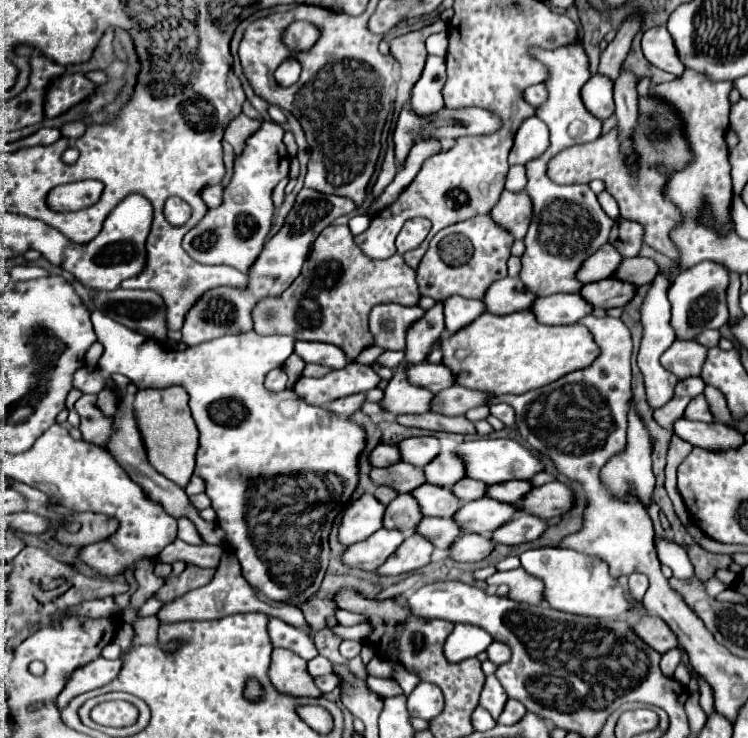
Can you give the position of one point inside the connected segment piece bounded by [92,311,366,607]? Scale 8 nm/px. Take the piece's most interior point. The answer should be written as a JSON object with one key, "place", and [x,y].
{"place":[245,430]}

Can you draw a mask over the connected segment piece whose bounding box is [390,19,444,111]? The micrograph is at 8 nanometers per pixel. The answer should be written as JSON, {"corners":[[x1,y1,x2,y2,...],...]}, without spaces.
{"corners":[[436,19,432,25,426,25,418,31,410,31,406,35,394,37,390,41,390,53,394,55,394,59,400,63,400,81,398,81,398,97,394,101,394,109,400,111,402,105,408,101,410,97,410,89,414,85,414,81,418,81,422,69,424,69,424,61,426,61,426,49,424,49,424,41,428,35,444,31,444,23,442,19]]}

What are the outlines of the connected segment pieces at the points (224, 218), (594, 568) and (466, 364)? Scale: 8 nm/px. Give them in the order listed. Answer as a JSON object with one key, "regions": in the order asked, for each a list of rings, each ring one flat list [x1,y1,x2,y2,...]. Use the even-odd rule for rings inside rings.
{"regions":[[[262,121,260,129,246,139,242,153,234,159,234,175,224,189,222,205,208,209,198,225,182,239,184,251,194,261,204,265,230,265,242,273,256,261,272,223,272,189,288,177,290,169,290,157,282,139,284,129,274,121]],[[540,547,524,551,520,555,520,561,530,575,536,575,544,581,546,585,544,597,552,609,596,619,618,619,630,609,630,603,626,601,622,587,618,585,616,579,608,575,606,563,600,561,598,557,582,555,570,549]],[[516,311,504,317,482,313,472,325,440,339,438,345,442,349,442,365,452,369,456,385,496,395,540,389,574,369,588,367,598,355,598,345,584,325,540,325,530,311]]]}

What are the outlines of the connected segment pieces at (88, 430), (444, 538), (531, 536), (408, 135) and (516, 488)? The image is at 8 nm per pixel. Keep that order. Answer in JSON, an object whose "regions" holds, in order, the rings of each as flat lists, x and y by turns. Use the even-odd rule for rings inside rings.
{"regions":[[[82,395,76,405,76,413,80,415,80,431,84,441,94,445,104,445,112,435,112,419,104,417,96,407,96,395]],[[424,517,416,527,416,533,424,533,428,541,432,541,438,549,450,549,454,539,460,537,462,529,454,519,440,519,440,517]],[[520,511,516,517,512,517,512,521,508,521,508,525,500,525,500,529,496,529,496,533,490,537,496,543,518,545,524,541,534,541,544,531,546,531,546,521]],[[406,105,400,111,396,129,394,129,394,155,396,155,396,165,404,165,404,157,408,157,408,149,412,149,412,145,416,141,422,141,424,137,436,137,438,141,446,139,446,137,464,137,464,135,486,135,486,133,494,133,500,127,500,119,480,107,468,107,468,109,440,109,440,113,432,113,432,117,416,117,416,113,412,113,412,109]],[[504,481,500,485,488,485,486,497,492,497,496,501,520,501,526,491,530,491,532,485,528,481]]]}

